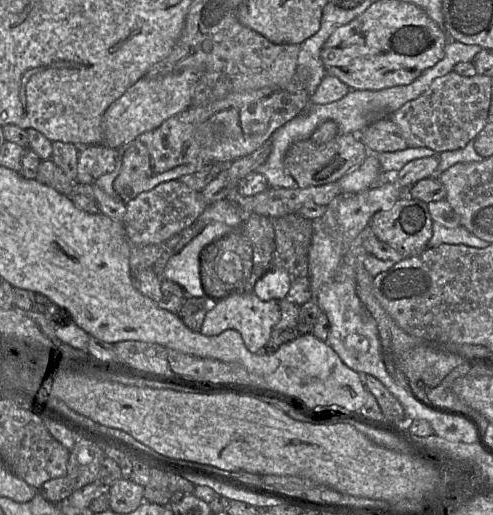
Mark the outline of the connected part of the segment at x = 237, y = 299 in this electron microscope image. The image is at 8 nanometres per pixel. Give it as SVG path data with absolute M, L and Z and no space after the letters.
M254 292L246 294L232 294L221 300L215 300L209 306L200 333L205 336L216 336L228 329L238 331L246 348L251 353L265 350L274 326L280 320L278 300L262 301Z

